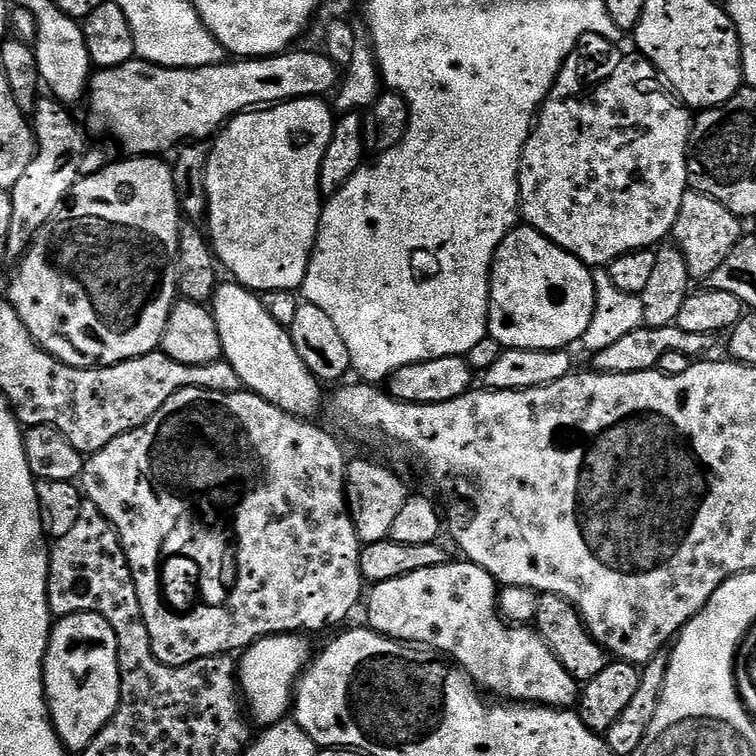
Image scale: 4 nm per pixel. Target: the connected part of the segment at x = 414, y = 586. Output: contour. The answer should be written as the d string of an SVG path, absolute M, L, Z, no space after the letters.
M449 562L447 564L439 564L438 566L430 566L430 570L414 570L414 574L402 574L402 578L390 578L390 582L371 585L370 591L366 596L366 604L368 600L367 627L378 634L387 636L390 640L398 640L413 646L423 646L429 650L447 654L453 661L455 661L462 671L464 671L464 675L472 680L472 683L475 684L477 688L483 690L485 693L493 692L493 694L496 695L496 698L499 698L501 701L519 702L521 704L538 704L549 708L563 708L565 710L571 709L580 699L581 685L566 670L566 666L562 666L562 662L558 662L554 650L550 650L550 646L540 637L540 634L536 631L535 627L510 624L500 615L498 585L496 579L486 570L482 570L482 566L478 566L471 562L459 563L460 564Z

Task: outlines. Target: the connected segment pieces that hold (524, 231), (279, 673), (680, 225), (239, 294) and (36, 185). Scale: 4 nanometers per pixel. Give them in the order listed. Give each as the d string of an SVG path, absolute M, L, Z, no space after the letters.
M517 226L502 238L492 259L492 274L488 290L488 336L505 349L525 348L539 352L567 349L567 344L583 341L586 326L594 318L596 287L593 269L576 256L571 256L554 242L550 242L538 230Z
M282 632L279 636L264 636L243 649L238 660L240 690L247 715L257 725L276 724L289 715L294 704L296 681L314 655L314 648L308 645L308 640L309 637L304 634Z
M689 190L684 193L682 206L678 206L678 218L672 227L671 239L674 241L675 247L679 248L682 258L686 260L686 270L693 281L706 282L710 278L710 274L714 274L714 270L718 270L718 266L722 266L722 262L726 262L730 250L734 250L734 246L742 235L740 224L742 224L741 217L730 214L730 210L726 210L726 206L722 206L722 202L701 192Z
M235 282L227 283L217 287L210 301L210 311L218 326L218 338L222 342L223 359L234 366L234 374L238 374L241 385L247 391L255 392L291 416L315 417L320 403L323 400L325 403L326 392L324 396L320 389L323 388L321 381L310 374L310 370L306 370L306 362L298 358L291 331L266 314L264 301L257 293Z
M55 98L44 99L37 99L36 107L30 112L36 152L30 158L30 164L23 171L22 178L18 178L18 182L14 182L10 190L14 211L10 214L6 257L12 262L19 262L24 257L24 253L36 239L36 231L46 226L46 222L50 222L52 215L64 203L68 191L76 185L82 175L80 157L86 150L83 134L65 105Z

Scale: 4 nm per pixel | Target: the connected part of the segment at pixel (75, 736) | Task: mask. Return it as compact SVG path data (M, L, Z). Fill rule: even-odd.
M69 611L59 617L52 625L52 633L48 639L48 649L44 659L44 697L48 700L48 712L52 715L54 730L61 742L64 743L64 747L68 749L69 753L82 754L90 746L90 742L94 742L94 738L98 738L98 734L104 729L106 722L110 722L118 710L118 702L120 701L120 667L118 666L118 638L114 634L114 626L110 626L110 622L106 622L106 618L102 618L93 612L75 611Z

